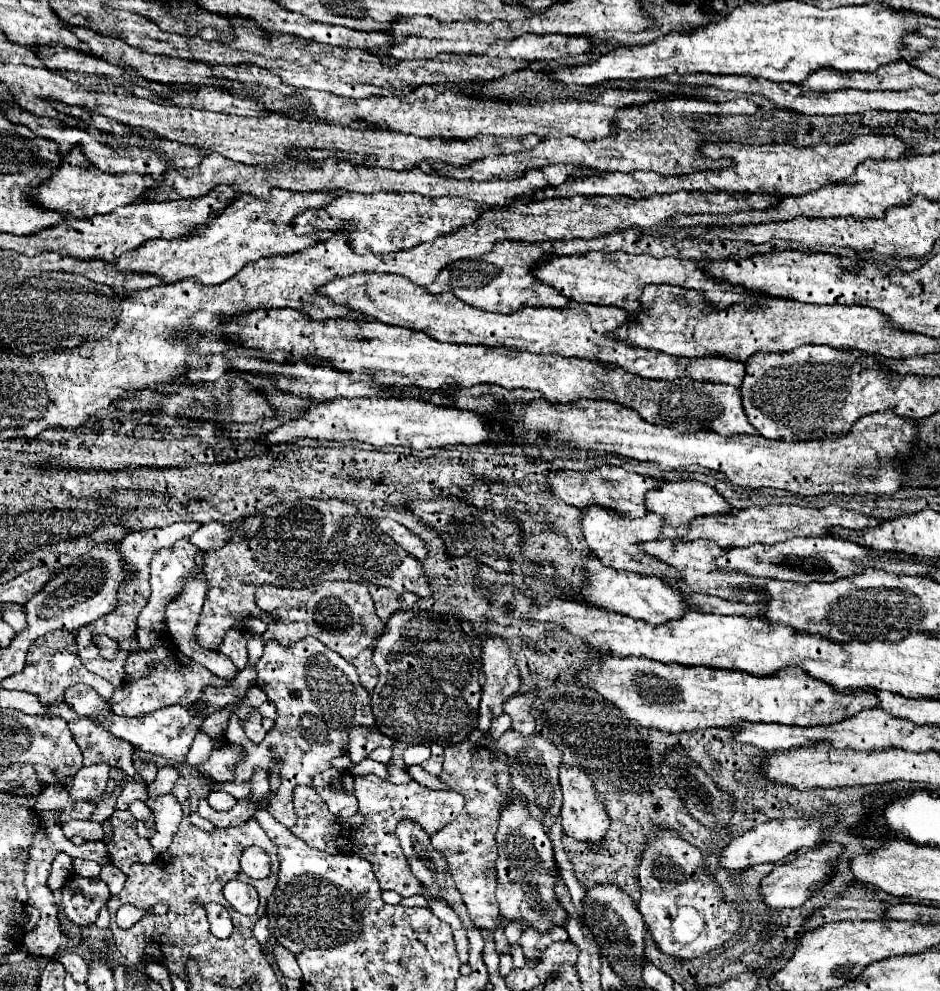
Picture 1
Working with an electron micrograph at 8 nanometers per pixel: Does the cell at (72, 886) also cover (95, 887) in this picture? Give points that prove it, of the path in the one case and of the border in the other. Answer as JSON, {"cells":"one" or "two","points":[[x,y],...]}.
{"cells":"one","points":[[85,886],[93,888]]}

